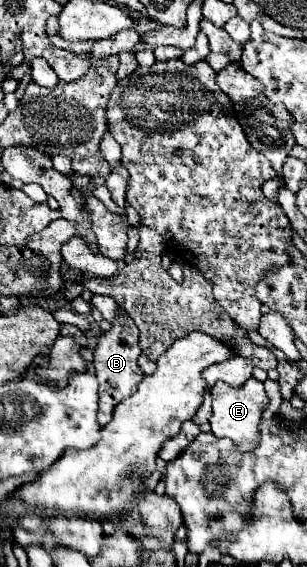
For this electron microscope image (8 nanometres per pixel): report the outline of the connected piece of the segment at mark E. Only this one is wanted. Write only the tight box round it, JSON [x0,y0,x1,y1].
[209,379,269,451]

